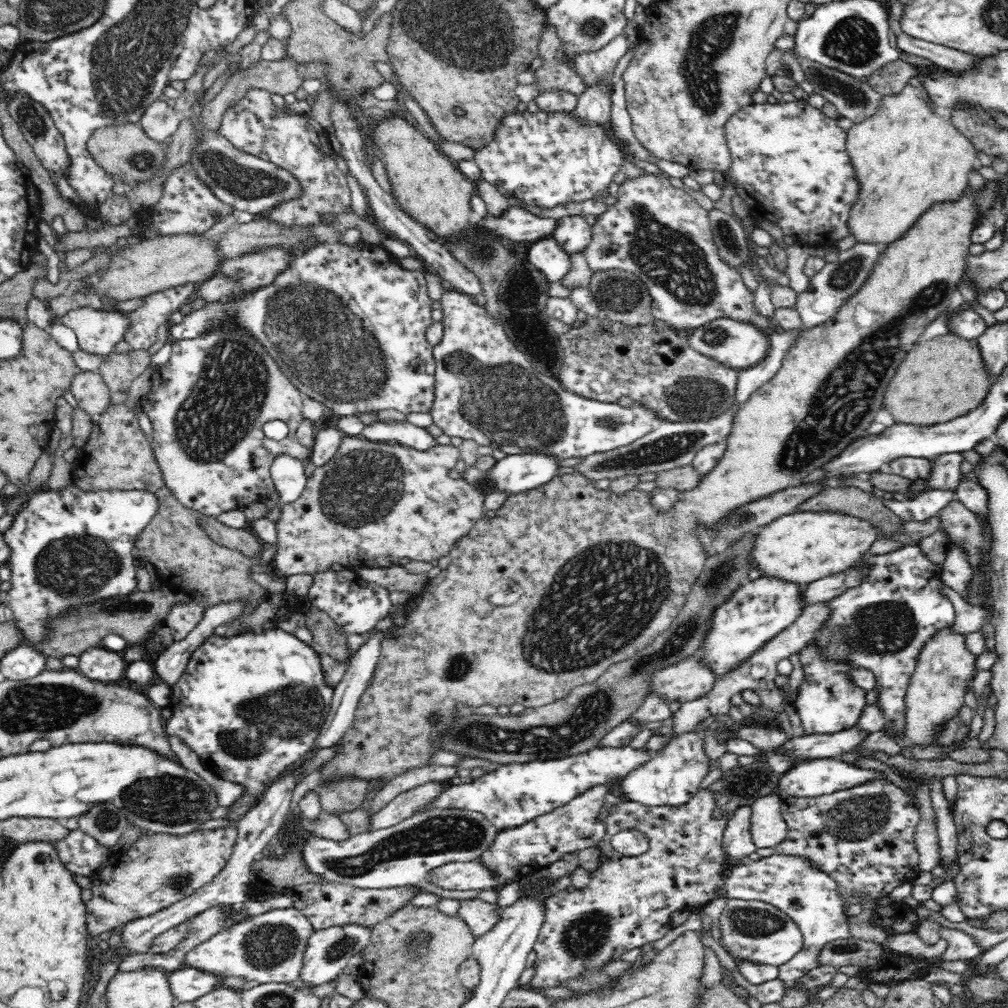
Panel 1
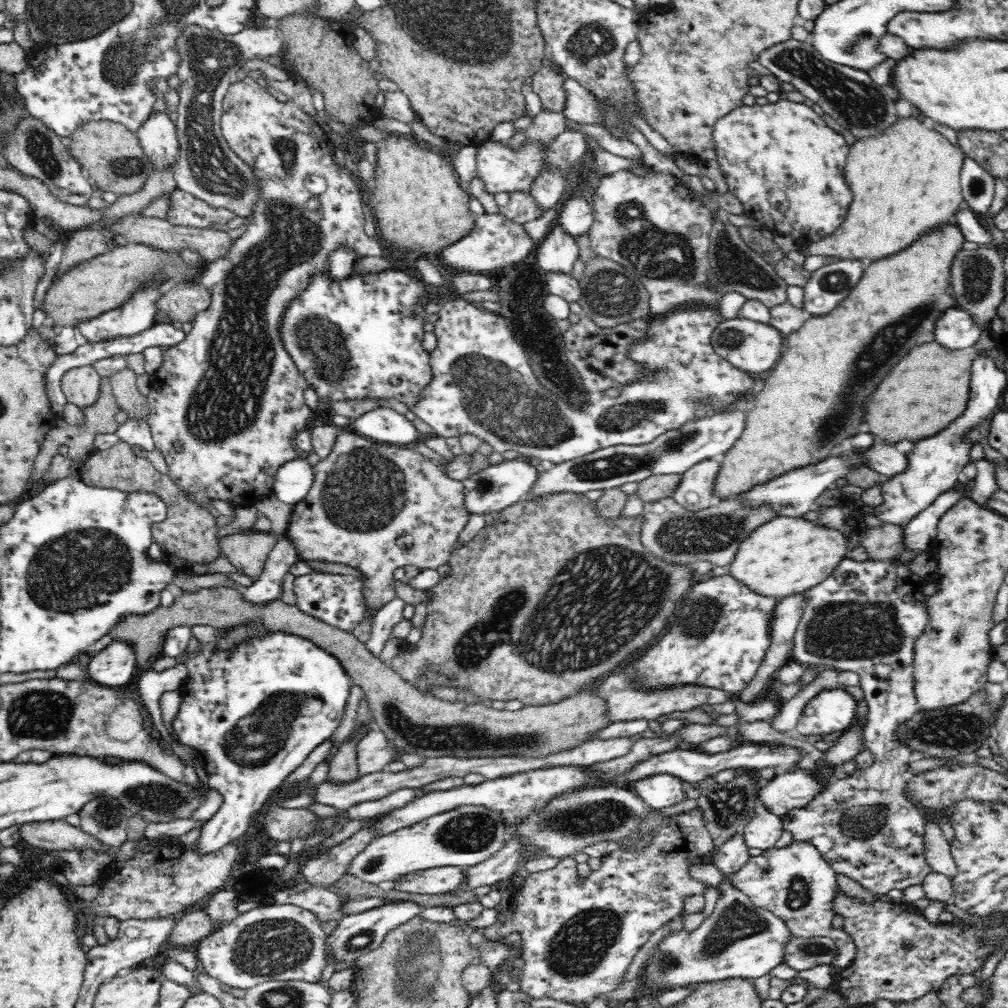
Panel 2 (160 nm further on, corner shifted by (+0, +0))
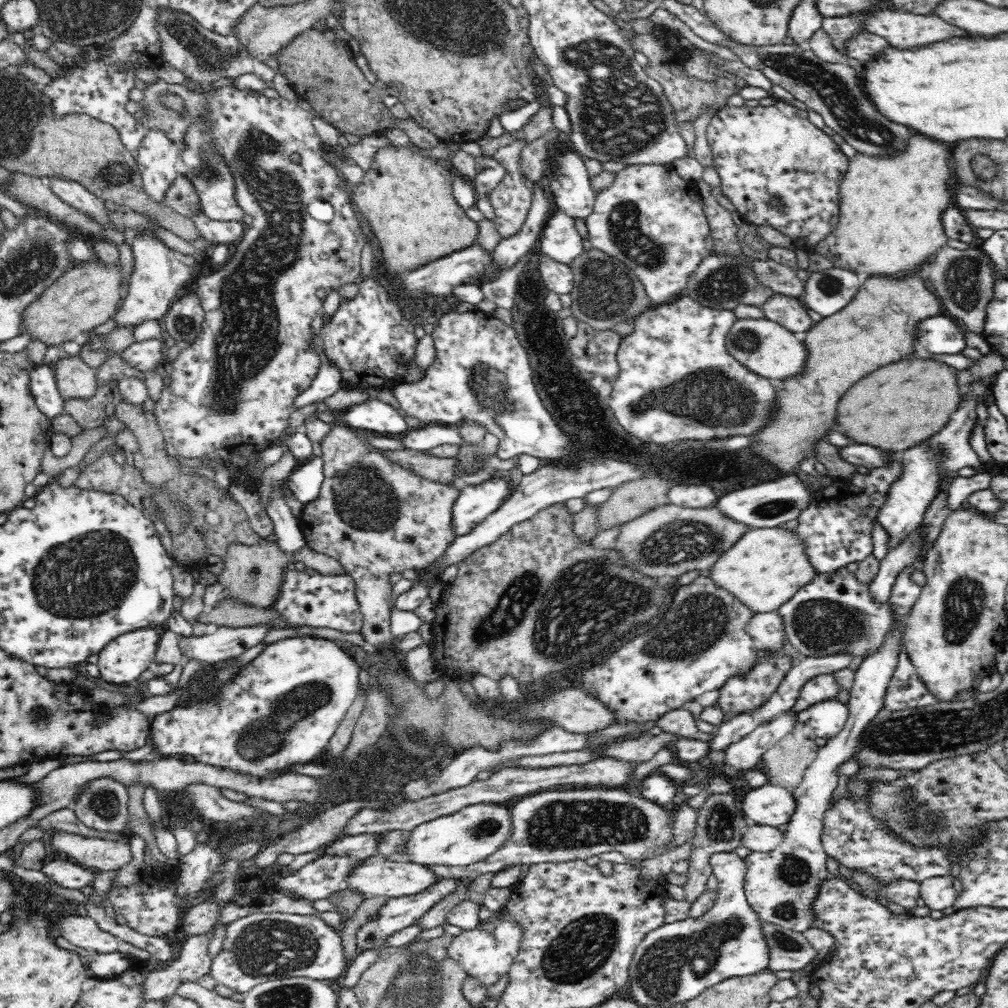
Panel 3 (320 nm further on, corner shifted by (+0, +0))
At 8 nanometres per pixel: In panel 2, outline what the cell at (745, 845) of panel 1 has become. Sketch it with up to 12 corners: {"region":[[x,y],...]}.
{"region":[[741,832],[712,860],[714,910],[670,931],[640,972],[657,995],[782,964],[791,934],[731,883]]}

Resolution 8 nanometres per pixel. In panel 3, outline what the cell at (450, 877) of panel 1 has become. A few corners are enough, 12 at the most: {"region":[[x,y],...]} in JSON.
{"region":[[364,858],[343,887],[395,899],[432,886],[436,875],[424,865]]}

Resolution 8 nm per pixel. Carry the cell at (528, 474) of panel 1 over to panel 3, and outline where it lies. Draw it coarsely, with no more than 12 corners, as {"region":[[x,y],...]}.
{"region":[[508,477],[464,485],[452,508],[456,537],[506,501]]}

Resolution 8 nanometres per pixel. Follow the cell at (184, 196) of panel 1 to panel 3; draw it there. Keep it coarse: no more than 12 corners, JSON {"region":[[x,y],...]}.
{"region":[[204,213],[191,218],[202,237],[214,244],[241,240],[246,225],[212,220]]}

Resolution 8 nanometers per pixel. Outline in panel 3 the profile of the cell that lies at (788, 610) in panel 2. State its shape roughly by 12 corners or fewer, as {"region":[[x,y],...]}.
{"region":[[778,611],[755,613],[744,631],[766,653],[784,646]]}

